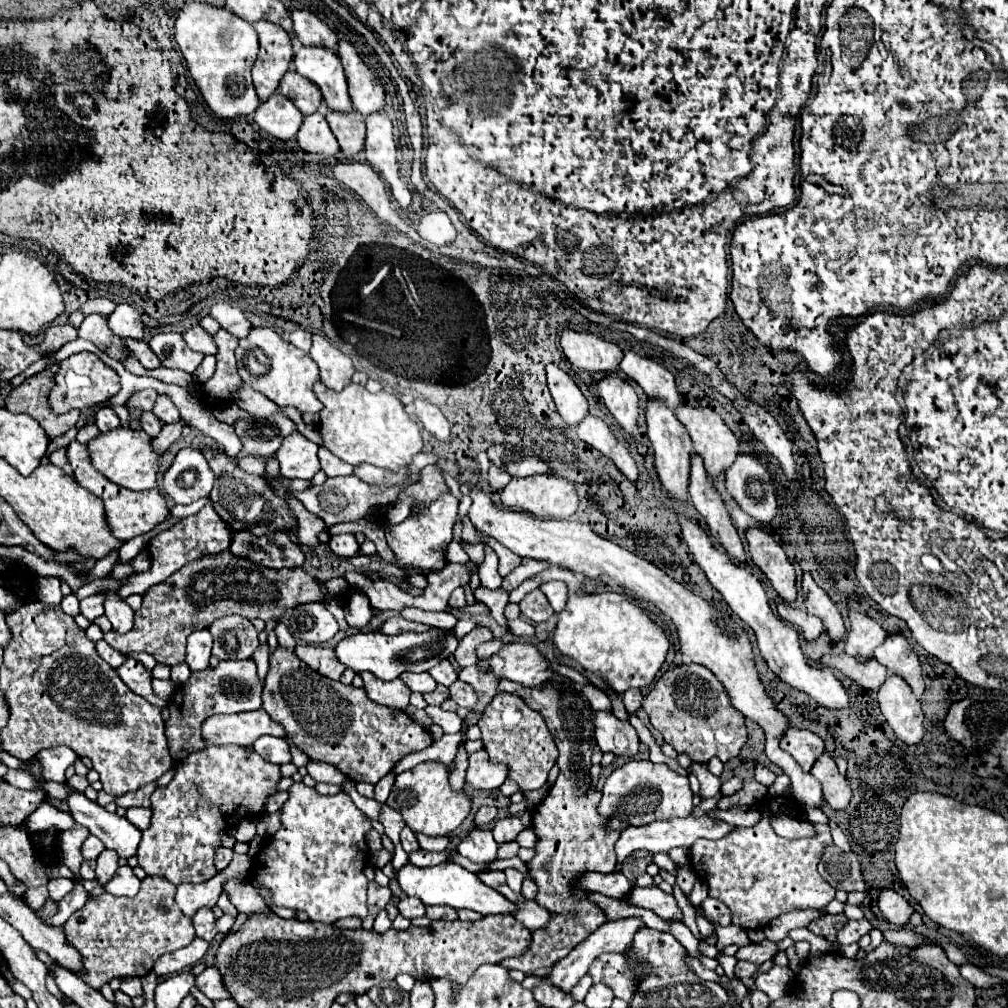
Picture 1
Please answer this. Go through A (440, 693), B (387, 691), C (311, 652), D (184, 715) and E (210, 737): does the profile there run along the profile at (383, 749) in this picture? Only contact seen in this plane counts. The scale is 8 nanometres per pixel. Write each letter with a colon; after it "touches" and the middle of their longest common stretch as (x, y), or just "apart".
A: apart
B: touches (379, 703)
C: touches (312, 668)
D: touches (261, 694)
E: touches (275, 721)

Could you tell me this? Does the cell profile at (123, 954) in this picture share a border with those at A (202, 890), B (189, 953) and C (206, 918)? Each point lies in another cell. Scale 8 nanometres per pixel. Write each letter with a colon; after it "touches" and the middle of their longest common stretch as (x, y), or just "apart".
A: touches (178, 905)
B: touches (172, 952)
C: touches (193, 927)

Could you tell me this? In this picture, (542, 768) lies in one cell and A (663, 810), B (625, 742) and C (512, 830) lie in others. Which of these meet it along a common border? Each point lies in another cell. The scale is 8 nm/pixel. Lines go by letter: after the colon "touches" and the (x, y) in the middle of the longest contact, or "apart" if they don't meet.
A: apart
B: apart
C: apart

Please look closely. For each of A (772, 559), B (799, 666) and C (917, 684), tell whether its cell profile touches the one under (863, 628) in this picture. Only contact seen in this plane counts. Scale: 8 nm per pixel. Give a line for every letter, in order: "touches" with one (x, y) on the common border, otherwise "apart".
A: apart
B: apart
C: touches (879, 645)

